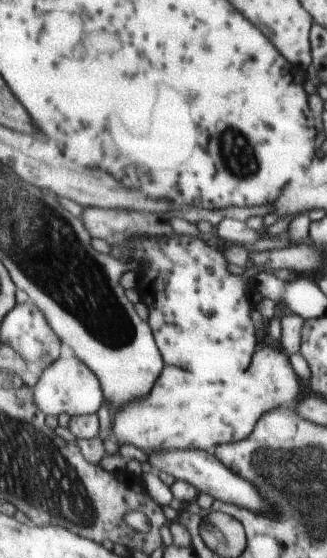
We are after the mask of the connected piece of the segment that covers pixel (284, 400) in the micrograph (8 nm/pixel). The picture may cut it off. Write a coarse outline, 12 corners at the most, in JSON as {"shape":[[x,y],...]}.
{"shape":[[259,349],[221,383],[165,363],[155,391],[117,413],[145,453],[213,451],[297,403],[289,355]]}

